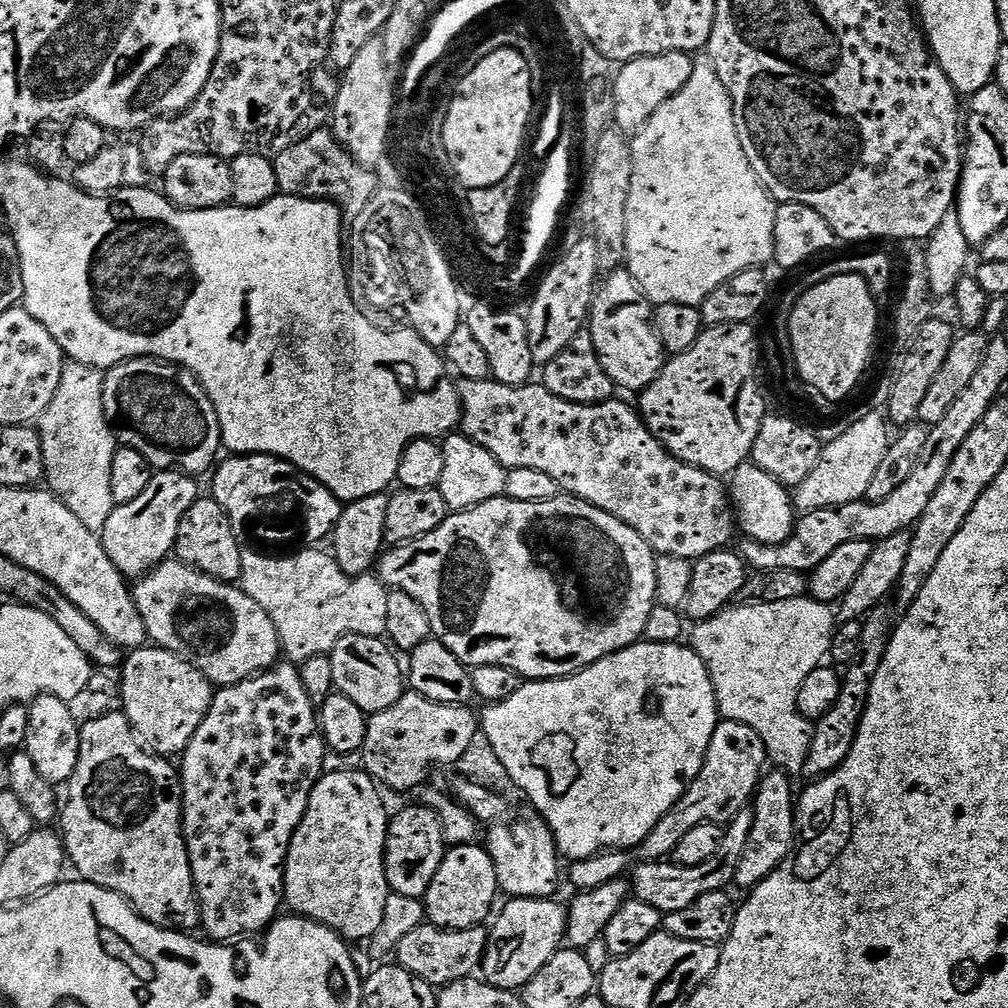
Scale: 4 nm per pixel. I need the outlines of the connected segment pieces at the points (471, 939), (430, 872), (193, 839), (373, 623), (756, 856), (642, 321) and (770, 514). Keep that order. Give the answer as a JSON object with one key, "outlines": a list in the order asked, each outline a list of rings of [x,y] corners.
{"outlines":[[[[423,922],[398,942],[394,960],[399,967],[405,968],[407,972],[422,978],[428,984],[453,984],[469,979],[475,973],[472,971],[481,967],[484,951],[488,948],[489,935],[489,929],[484,926],[454,930]]],[[[427,806],[421,808],[404,808],[391,817],[384,851],[384,869],[389,889],[397,897],[406,900],[419,900],[430,890],[438,866],[442,866],[446,851],[444,827],[440,818]]],[[[277,662],[272,665],[266,672],[261,672],[258,676],[252,676],[248,680],[244,680],[240,684],[229,684],[221,687],[219,691],[212,697],[212,704],[208,707],[208,716],[202,722],[202,726],[198,726],[198,730],[194,734],[194,738],[190,738],[188,748],[182,753],[182,759],[178,764],[178,771],[180,773],[180,783],[184,785],[184,841],[188,847],[188,857],[190,858],[190,870],[194,878],[194,886],[196,887],[196,897],[200,900],[200,922],[202,925],[202,932],[209,941],[212,942],[240,942],[245,938],[252,938],[257,934],[263,933],[277,919],[280,904],[285,903],[284,899],[284,867],[288,861],[288,851],[290,850],[290,842],[294,838],[294,834],[298,830],[298,826],[302,822],[302,818],[308,809],[310,802],[310,794],[314,790],[314,786],[320,781],[320,777],[324,772],[324,757],[326,755],[326,745],[323,736],[320,734],[320,722],[318,719],[317,705],[312,703],[310,697],[306,694],[306,686],[302,686],[302,678],[300,677],[299,667],[292,662]]],[[[308,546],[293,551],[288,554],[292,556],[284,556],[281,560],[256,550],[240,553],[242,570],[239,587],[247,596],[254,598],[262,610],[266,610],[270,622],[274,622],[283,655],[292,662],[329,655],[343,636],[380,638],[385,635],[386,606],[383,599],[372,600],[369,581],[348,576],[338,566],[335,556],[327,551],[319,552],[316,548],[319,547]]],[[[772,770],[767,773],[761,779],[759,788],[756,789],[756,795],[754,797],[754,805],[751,807],[752,813],[754,814],[754,826],[750,830],[750,838],[746,842],[746,850],[742,850],[742,862],[738,862],[738,870],[736,871],[736,879],[734,881],[735,887],[744,888],[743,890],[751,890],[756,887],[757,884],[761,884],[763,880],[765,880],[771,872],[773,872],[777,866],[782,863],[784,860],[789,859],[791,857],[794,849],[798,844],[798,804],[794,799],[794,792],[792,796],[792,784],[790,781],[789,773],[782,772],[779,770]]],[[[627,270],[613,271],[607,278],[609,280],[605,284],[603,281],[595,289],[590,315],[586,321],[586,331],[594,338],[594,350],[602,362],[602,370],[606,370],[606,374],[610,374],[617,389],[625,388],[628,392],[639,394],[652,385],[654,378],[658,378],[658,374],[666,363],[664,344],[660,341],[659,334],[653,325],[654,305],[651,300],[646,298],[646,294],[638,286],[638,282]]],[[[746,462],[731,473],[729,500],[737,527],[749,540],[760,544],[778,545],[789,539],[795,530],[796,508],[789,489],[777,482],[756,464]]]]}

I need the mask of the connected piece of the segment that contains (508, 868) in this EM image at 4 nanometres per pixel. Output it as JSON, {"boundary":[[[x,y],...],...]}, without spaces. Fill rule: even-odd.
{"boundary":[[[538,814],[524,816],[513,824],[500,822],[489,827],[486,847],[496,867],[500,892],[518,900],[546,900],[555,897],[562,884],[558,841],[550,826]]]}

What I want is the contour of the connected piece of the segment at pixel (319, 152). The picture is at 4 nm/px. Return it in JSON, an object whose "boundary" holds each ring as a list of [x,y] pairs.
{"boundary":[[[327,127],[302,138],[302,142],[294,142],[294,146],[274,157],[276,187],[283,195],[333,201],[348,226],[360,220],[362,210],[365,210],[368,200],[378,189],[374,173],[371,167],[361,165]]]}

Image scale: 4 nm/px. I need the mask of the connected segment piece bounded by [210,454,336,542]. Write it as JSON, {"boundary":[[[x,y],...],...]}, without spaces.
{"boundary":[[[232,454],[227,458],[229,460],[221,459],[211,473],[210,496],[218,502],[218,506],[222,506],[222,510],[226,510],[231,520],[252,516],[252,512],[288,512],[288,508],[304,508],[304,516],[308,516],[308,541],[320,542],[318,540],[323,536],[324,539],[331,537],[336,527],[336,516],[332,512],[334,500],[322,482],[277,456]]]}

